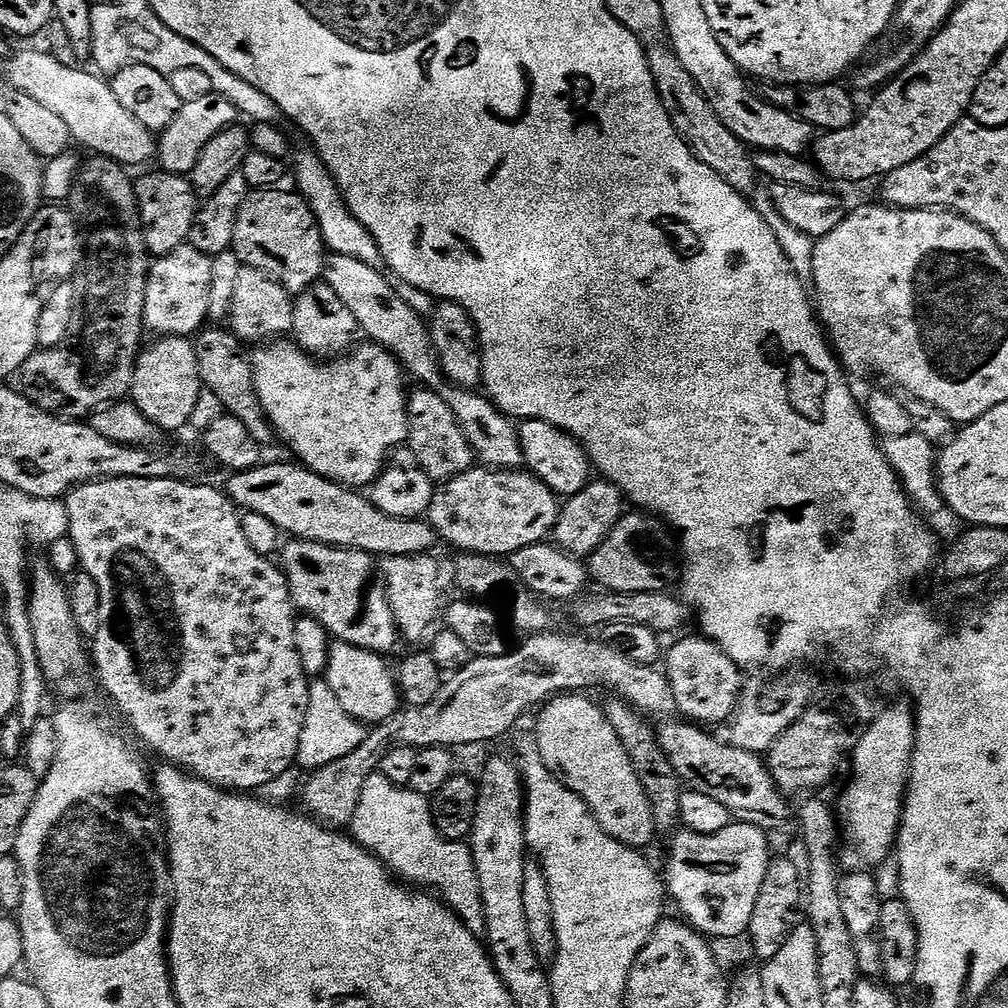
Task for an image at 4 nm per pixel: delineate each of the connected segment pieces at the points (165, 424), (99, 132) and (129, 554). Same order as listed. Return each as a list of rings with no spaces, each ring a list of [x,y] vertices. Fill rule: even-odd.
[[[161,336],[136,358],[130,399],[161,433],[176,432],[192,423],[194,405],[201,390],[196,345],[186,336]]]
[[[13,51],[7,57],[8,65],[4,68],[4,76],[9,84],[7,87],[22,94],[30,94],[30,98],[54,110],[54,114],[59,114],[62,122],[70,126],[70,134],[77,145],[85,144],[89,153],[116,160],[125,166],[144,164],[151,156],[153,159],[157,155],[157,137],[146,126],[142,126],[142,122],[138,122],[130,110],[123,108],[122,102],[118,102],[114,95],[111,83],[103,75],[92,70],[83,72],[80,66],[62,66],[49,51],[23,51]]]
[[[113,476],[111,480],[80,484],[66,497],[67,537],[74,542],[74,550],[78,550],[82,571],[98,582],[98,594],[102,594],[102,626],[98,626],[90,656],[94,661],[94,672],[100,675],[100,684],[108,691],[109,698],[120,707],[129,726],[140,735],[141,742],[150,751],[157,752],[161,761],[175,764],[177,768],[183,768],[217,788],[248,794],[296,764],[298,738],[302,738],[302,726],[306,722],[310,702],[310,677],[304,671],[302,658],[298,658],[298,650],[294,646],[294,626],[298,616],[283,571],[277,565],[275,568],[269,557],[258,554],[258,550],[253,550],[250,542],[246,542],[246,534],[242,534],[241,513],[227,495],[221,489],[219,492],[208,484],[200,483]]]

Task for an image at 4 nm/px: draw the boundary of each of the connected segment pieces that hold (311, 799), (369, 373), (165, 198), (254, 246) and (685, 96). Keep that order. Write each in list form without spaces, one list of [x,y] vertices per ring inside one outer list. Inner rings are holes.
[[[556,631],[529,635],[521,648],[513,647],[505,656],[475,657],[462,670],[451,673],[441,683],[438,694],[434,694],[434,702],[413,708],[404,706],[400,711],[390,714],[390,718],[375,725],[365,735],[358,750],[350,750],[346,758],[338,758],[338,762],[315,769],[303,781],[303,807],[321,824],[351,825],[362,786],[379,769],[382,758],[386,758],[390,750],[419,750],[430,746],[459,750],[467,744],[496,740],[519,722],[520,715],[527,708],[535,709],[557,694],[576,694],[588,690],[584,688],[612,688],[608,690],[632,705],[637,712],[649,717],[668,718],[677,711],[670,682],[661,669],[659,672],[659,667],[634,662],[634,658],[626,658],[626,654],[599,639],[563,636]]]
[[[280,338],[267,346],[260,346],[257,352],[251,353],[252,373],[254,374],[254,390],[258,394],[258,402],[262,406],[264,416],[269,424],[272,425],[272,431],[281,440],[290,451],[293,452],[295,459],[304,467],[309,468],[311,472],[317,472],[320,476],[325,476],[327,480],[334,480],[338,484],[351,486],[353,489],[363,489],[365,486],[371,486],[376,481],[377,476],[384,471],[386,461],[390,453],[401,447],[408,439],[408,398],[409,393],[404,392],[404,380],[406,373],[400,367],[399,361],[385,350],[380,344],[371,342],[357,343],[347,354],[329,359],[327,362],[321,362],[317,357],[309,356],[299,344],[288,338]]]
[[[163,170],[155,171],[146,173],[141,180],[137,179],[135,186],[144,241],[149,253],[159,258],[188,244],[188,235],[194,226],[198,207],[198,193],[188,176]]]
[[[280,188],[249,191],[238,210],[231,251],[238,254],[240,263],[245,268],[253,268],[266,274],[271,280],[281,284],[287,292],[295,294],[306,290],[308,285],[317,283],[321,279],[326,249],[322,234],[318,230],[318,222],[310,210],[310,206],[295,191],[284,191]]]
[[[661,42],[653,48],[651,45],[647,53],[650,74],[654,74],[656,89],[670,114],[670,122],[674,122],[674,130],[678,130],[678,134],[687,142],[690,150],[699,160],[706,162],[706,166],[710,166],[710,170],[714,170],[718,178],[730,182],[734,190],[745,194],[751,193],[757,187],[755,184],[756,180],[758,181],[758,173],[752,161],[753,153],[748,145],[742,143],[734,134],[730,134],[726,126],[722,126],[722,118],[714,114],[710,102],[706,102],[702,90],[698,90],[694,78],[690,78],[686,66],[678,62],[678,58],[667,43]]]

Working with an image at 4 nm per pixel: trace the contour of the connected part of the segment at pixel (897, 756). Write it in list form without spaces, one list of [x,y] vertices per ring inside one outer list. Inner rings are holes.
[[[907,703],[892,704],[885,712],[877,711],[871,724],[867,725],[862,738],[850,753],[852,759],[852,781],[844,788],[844,797],[838,804],[838,820],[842,832],[860,851],[860,856],[868,864],[880,864],[893,855],[896,836],[900,832],[900,816],[904,813],[904,793],[908,786],[908,771],[912,765],[912,751],[916,741],[916,718]]]

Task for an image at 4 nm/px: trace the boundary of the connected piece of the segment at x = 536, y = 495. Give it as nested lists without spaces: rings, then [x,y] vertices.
[[[473,466],[469,468],[467,472],[455,476],[453,480],[443,481],[443,483],[437,487],[434,498],[428,507],[426,519],[436,532],[437,537],[439,537],[443,543],[445,540],[446,543],[453,544],[454,547],[460,548],[456,550],[492,550],[488,548],[508,548],[507,550],[515,550],[522,546],[530,546],[531,544],[539,544],[547,541],[552,531],[552,527],[556,524],[556,517],[559,516],[560,509],[561,505],[558,503],[556,493],[551,492],[540,479],[527,470],[497,470],[487,466]]]

